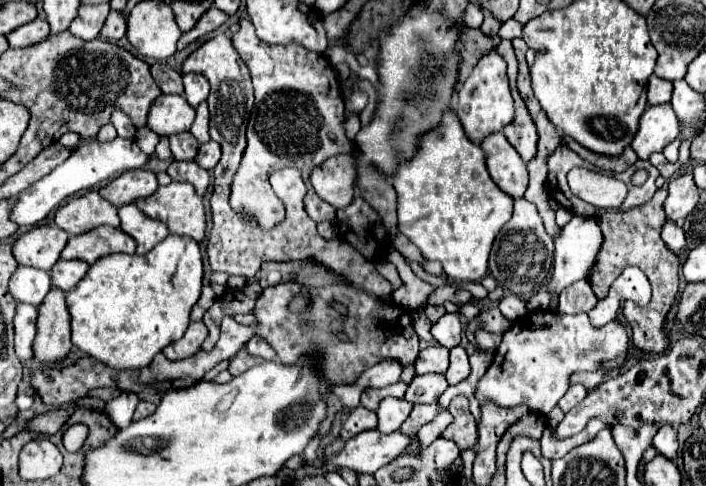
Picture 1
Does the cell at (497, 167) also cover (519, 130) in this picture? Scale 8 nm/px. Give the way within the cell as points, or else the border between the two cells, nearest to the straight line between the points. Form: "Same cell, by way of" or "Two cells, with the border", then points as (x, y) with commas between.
Two cells, with the border (503, 132), (508, 143), (516, 149), (521, 160), (527, 164)

